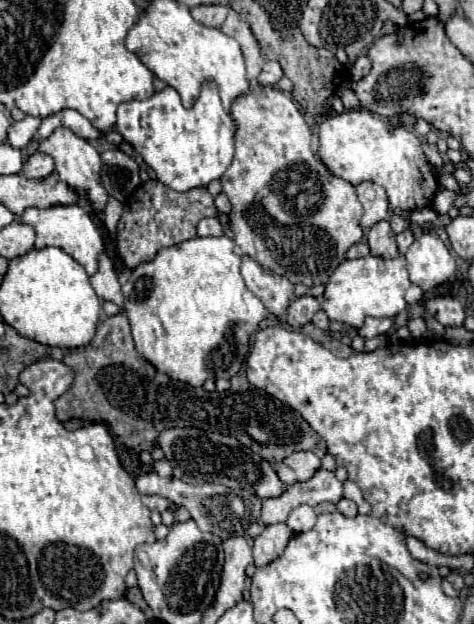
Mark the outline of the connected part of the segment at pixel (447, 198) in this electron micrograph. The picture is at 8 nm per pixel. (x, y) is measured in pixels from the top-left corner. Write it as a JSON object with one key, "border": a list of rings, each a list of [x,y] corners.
{"border":[[[442,188],[442,190],[436,194],[436,198],[434,198],[432,206],[436,208],[436,212],[440,212],[440,214],[446,214],[446,212],[450,210],[450,206],[452,206],[452,202],[454,202],[454,198],[456,198],[456,196],[458,196],[456,192],[450,192],[450,190]]]}

